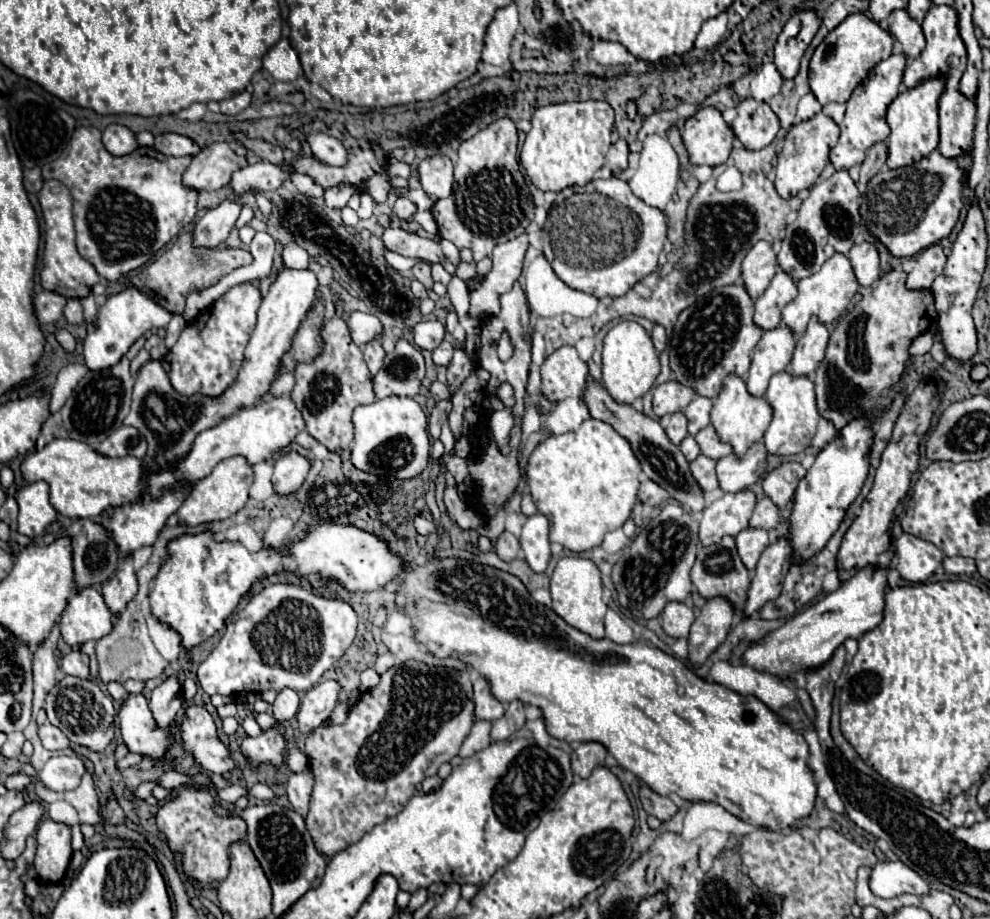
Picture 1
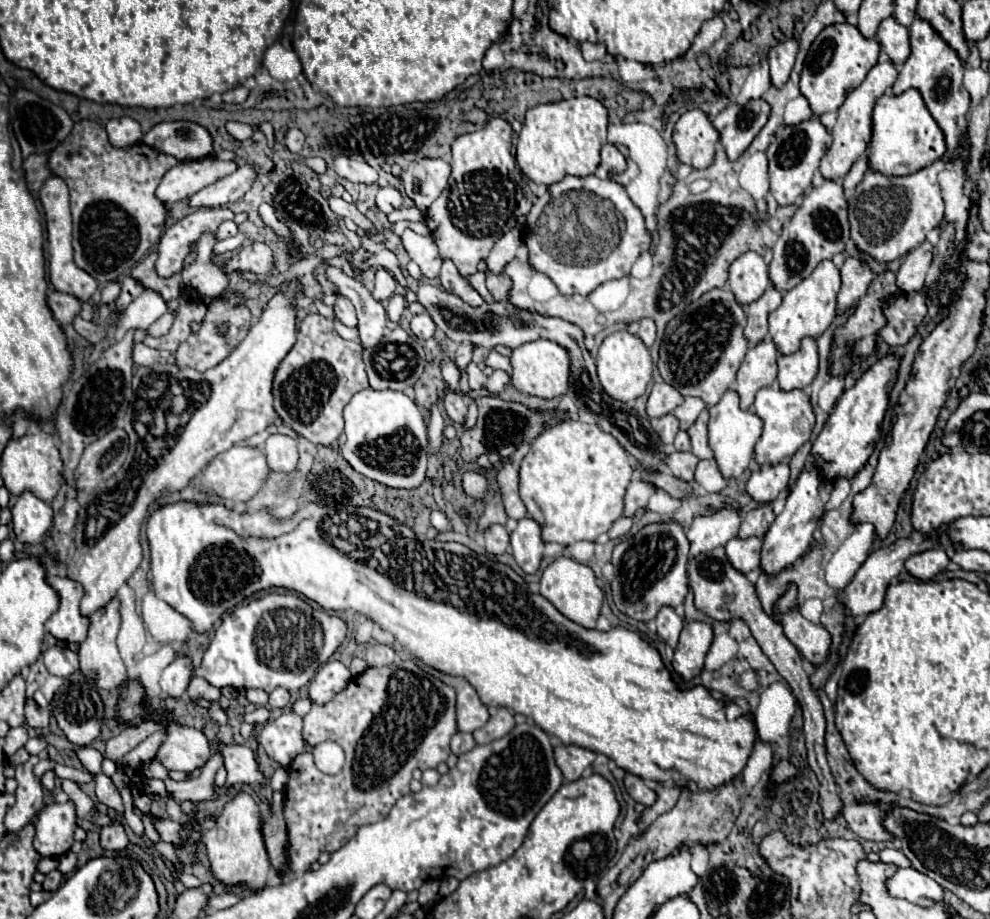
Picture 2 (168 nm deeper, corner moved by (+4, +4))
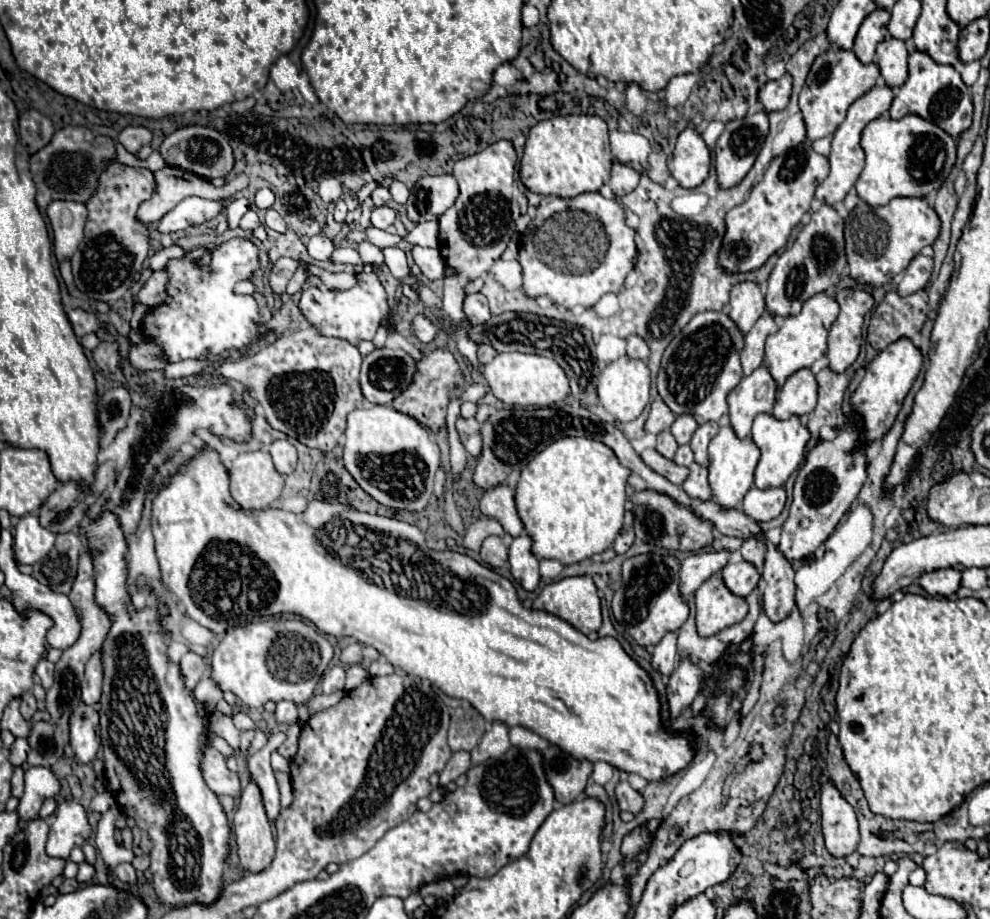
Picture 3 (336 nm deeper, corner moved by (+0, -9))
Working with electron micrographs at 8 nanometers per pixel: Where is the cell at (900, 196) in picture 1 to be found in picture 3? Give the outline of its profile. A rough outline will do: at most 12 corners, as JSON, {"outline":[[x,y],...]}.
{"outline":[[928,197],[858,201],[850,277],[880,287],[940,235]]}

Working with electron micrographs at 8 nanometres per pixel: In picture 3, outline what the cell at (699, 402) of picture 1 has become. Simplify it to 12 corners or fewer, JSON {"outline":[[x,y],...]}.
{"outline":[[678,415],[672,435],[678,445],[690,443],[698,423],[692,415]]}

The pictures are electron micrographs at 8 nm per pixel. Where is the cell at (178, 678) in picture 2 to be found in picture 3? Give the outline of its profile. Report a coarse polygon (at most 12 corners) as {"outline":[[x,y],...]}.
{"outline":[[188,651],[180,659],[186,689],[192,693],[206,673],[204,657]]}

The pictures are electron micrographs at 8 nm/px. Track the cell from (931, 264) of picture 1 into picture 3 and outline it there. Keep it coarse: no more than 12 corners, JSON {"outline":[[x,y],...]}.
{"outline":[[916,255],[898,283],[898,295],[922,291],[932,275],[932,257]]}

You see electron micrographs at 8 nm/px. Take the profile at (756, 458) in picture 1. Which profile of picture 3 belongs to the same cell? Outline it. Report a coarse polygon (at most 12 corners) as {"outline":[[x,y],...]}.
{"outline":[[690,465],[682,489],[694,499],[712,499],[708,469]]}

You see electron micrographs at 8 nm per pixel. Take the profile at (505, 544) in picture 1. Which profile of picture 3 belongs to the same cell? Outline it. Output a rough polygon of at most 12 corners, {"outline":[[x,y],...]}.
{"outline":[[500,537],[482,543],[480,557],[490,567],[508,561],[508,549]]}

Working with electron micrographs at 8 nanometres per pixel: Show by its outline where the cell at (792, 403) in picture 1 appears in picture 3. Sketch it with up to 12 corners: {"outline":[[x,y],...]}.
{"outline":[[756,415],[762,451],[754,483],[784,485],[804,461],[810,431],[792,415]]}

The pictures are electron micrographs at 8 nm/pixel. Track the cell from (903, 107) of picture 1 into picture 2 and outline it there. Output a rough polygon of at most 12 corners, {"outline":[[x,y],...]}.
{"outline":[[918,90],[874,104],[868,172],[908,176],[946,140]]}

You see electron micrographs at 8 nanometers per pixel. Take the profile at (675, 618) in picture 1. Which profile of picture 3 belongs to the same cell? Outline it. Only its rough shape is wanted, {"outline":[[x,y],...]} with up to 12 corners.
{"outline":[[676,633],[654,647],[652,667],[670,675],[678,665]]}

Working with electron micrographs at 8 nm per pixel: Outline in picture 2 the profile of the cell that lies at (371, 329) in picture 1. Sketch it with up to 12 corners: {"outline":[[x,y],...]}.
{"outline":[[336,296],[334,316],[350,328],[358,326],[356,310],[346,296]]}

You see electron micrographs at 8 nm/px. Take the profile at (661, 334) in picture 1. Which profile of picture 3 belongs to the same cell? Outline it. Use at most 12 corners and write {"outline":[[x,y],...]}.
{"outline":[[630,335],[630,357],[648,361],[650,347],[642,337]]}

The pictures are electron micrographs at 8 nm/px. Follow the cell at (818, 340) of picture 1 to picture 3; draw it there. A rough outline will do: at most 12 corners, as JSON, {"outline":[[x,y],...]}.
{"outline":[[800,369],[776,391],[772,415],[808,415],[816,407],[818,383]]}

